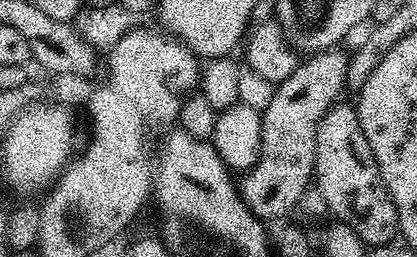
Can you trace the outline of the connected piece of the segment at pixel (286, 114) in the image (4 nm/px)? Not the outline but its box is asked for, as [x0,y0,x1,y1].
[239,48,349,224]

